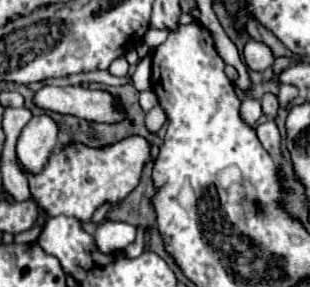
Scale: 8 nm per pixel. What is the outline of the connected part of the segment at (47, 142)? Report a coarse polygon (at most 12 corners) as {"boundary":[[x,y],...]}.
{"boundary":[[32,117],[16,143],[22,173],[36,175],[58,145],[58,125]]}

